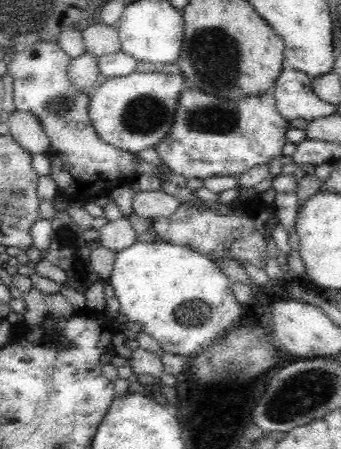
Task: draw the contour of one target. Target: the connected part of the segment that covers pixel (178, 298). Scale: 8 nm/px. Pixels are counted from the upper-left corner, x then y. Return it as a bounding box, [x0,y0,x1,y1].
[109,241,243,356]

